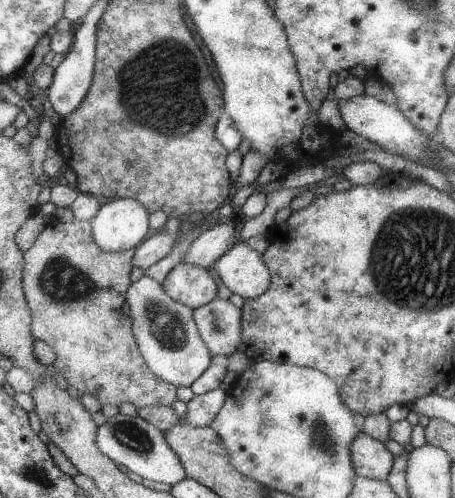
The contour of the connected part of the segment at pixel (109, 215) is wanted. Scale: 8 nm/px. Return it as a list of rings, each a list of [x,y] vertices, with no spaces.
[[[128,197],[106,202],[89,221],[95,241],[111,253],[136,248],[150,230],[147,207]]]

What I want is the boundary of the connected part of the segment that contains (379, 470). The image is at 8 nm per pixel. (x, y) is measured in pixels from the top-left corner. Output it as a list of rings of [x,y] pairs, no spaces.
[[[364,432],[352,441],[351,457],[358,476],[383,480],[387,480],[395,462],[395,456],[383,442]]]

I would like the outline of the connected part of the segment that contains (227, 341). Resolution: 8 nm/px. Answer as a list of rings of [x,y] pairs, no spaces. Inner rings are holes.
[[[214,298],[193,309],[193,318],[212,357],[228,357],[236,351],[242,334],[242,311],[230,299]]]

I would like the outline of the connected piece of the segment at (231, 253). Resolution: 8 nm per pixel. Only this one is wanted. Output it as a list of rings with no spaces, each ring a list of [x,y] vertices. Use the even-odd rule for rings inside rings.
[[[239,239],[224,256],[216,260],[213,268],[234,295],[245,299],[259,297],[271,288],[272,273],[263,261],[263,254],[252,250]]]

